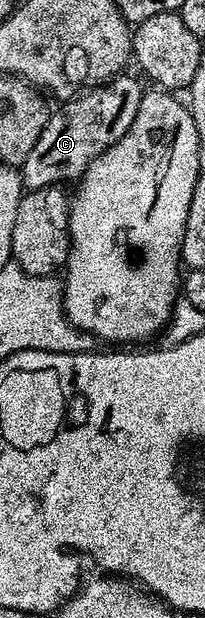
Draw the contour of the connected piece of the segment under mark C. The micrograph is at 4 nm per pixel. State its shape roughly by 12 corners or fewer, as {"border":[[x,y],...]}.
{"border":[[117,76],[49,113],[22,167],[29,191],[79,179],[138,116]]}

